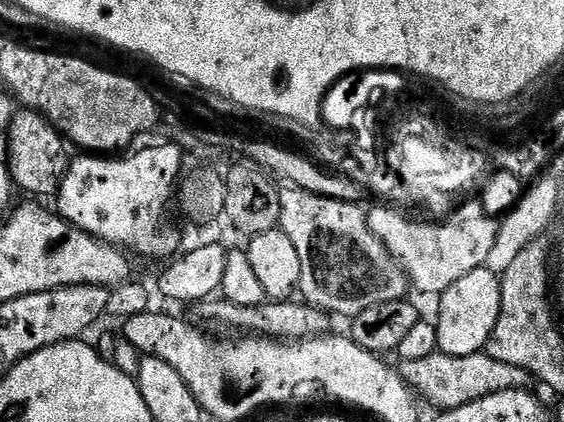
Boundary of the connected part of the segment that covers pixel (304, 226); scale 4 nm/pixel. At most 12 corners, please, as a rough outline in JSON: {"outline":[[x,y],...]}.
{"outline":[[279,188],[300,297],[352,319],[407,296],[361,204]]}

